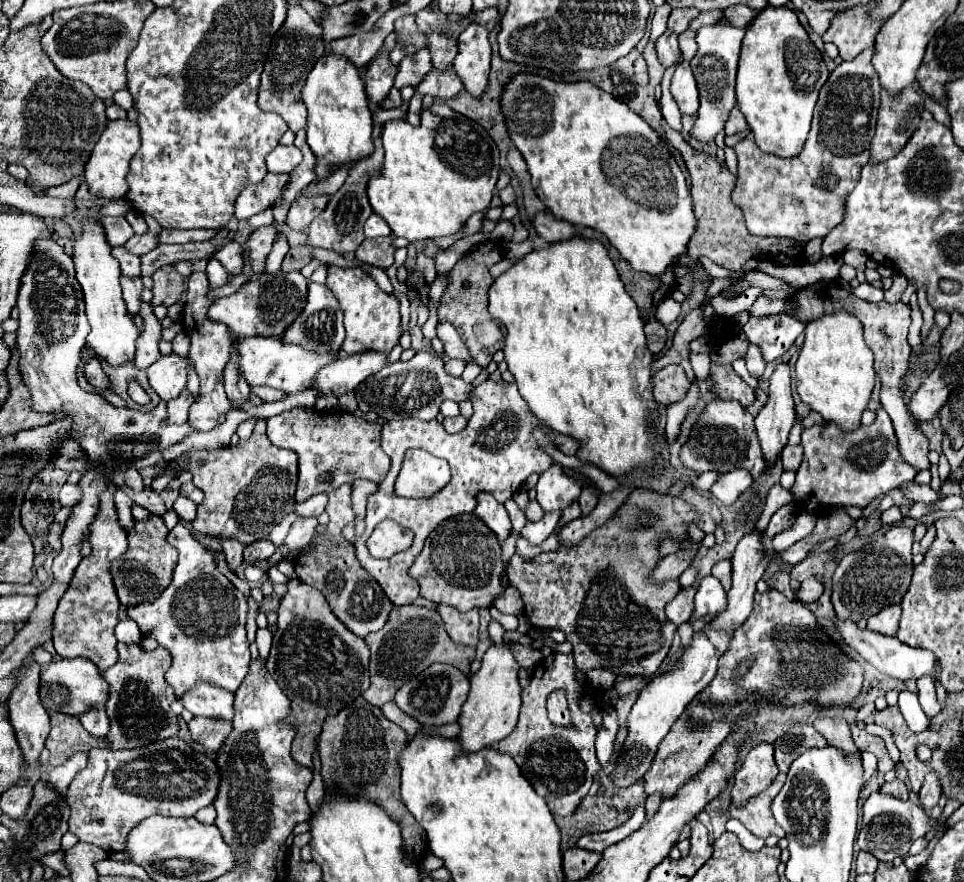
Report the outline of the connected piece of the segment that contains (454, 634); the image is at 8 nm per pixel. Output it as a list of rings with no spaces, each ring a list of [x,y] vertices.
[[[439,606],[437,608],[447,634],[465,646],[477,646],[477,630],[479,630],[479,610],[473,608],[469,612],[459,612],[457,608],[451,606]]]

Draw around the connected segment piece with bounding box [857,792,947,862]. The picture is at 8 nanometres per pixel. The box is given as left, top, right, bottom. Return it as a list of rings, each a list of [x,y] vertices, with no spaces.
[[[873,792],[865,804],[863,804],[863,816],[861,816],[861,830],[857,834],[857,846],[863,852],[873,854],[881,862],[891,862],[897,856],[903,856],[909,852],[911,844],[925,836],[927,832],[935,830],[935,838],[939,840],[945,834],[947,824],[939,820],[931,820],[931,816],[917,804],[901,802],[889,794]]]

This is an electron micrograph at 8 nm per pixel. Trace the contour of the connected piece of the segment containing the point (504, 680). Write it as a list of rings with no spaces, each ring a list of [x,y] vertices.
[[[509,642],[501,646],[493,644],[487,650],[481,670],[471,676],[471,690],[457,720],[461,726],[457,740],[463,752],[477,752],[495,746],[499,740],[507,738],[513,732],[513,728],[517,726],[517,716],[521,706],[521,686],[517,680],[517,672],[519,664],[515,662],[515,656],[509,650]]]

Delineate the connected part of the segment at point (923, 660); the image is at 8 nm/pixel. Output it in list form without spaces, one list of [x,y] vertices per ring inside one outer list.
[[[839,618],[833,620],[835,628],[839,630],[841,638],[845,644],[849,644],[851,648],[857,650],[859,656],[863,656],[869,664],[873,664],[879,672],[895,678],[895,680],[917,680],[923,676],[931,676],[933,682],[937,682],[937,672],[935,672],[935,656],[929,650],[921,650],[921,648],[911,648],[905,646],[903,642],[899,642],[895,636],[885,636],[867,628],[859,628],[855,622],[841,622]]]

